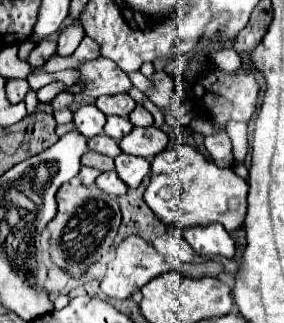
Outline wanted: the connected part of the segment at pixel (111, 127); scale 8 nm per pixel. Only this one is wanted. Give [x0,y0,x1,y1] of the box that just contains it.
[105,116,133,140]

